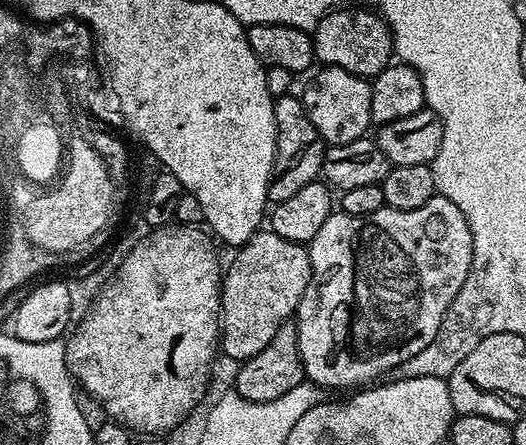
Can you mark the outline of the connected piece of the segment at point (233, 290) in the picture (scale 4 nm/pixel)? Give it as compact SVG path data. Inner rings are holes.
M261 229L249 237L235 252L230 269L222 275L219 350L223 354L225 351L235 361L262 353L262 349L270 345L270 337L274 337L280 326L295 316L296 307L302 301L302 293L306 293L306 285L310 285L311 276L310 253L305 244L286 241L286 237L278 237L278 233L270 229Z

